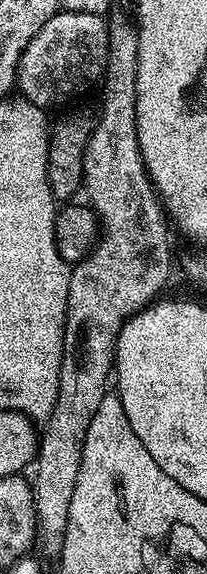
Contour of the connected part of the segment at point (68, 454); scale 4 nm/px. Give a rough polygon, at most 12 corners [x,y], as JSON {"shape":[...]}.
{"shape":[[107,20],[83,146],[95,249],[69,278],[59,397],[30,477],[58,557],[124,322],[171,276],[137,142],[136,25]]}

